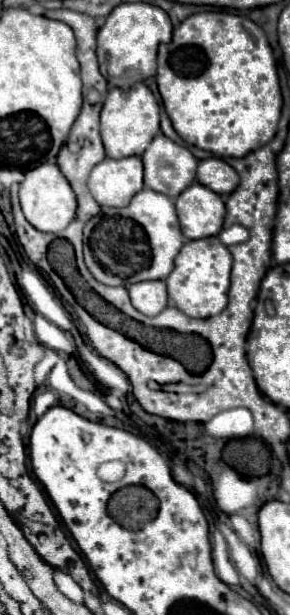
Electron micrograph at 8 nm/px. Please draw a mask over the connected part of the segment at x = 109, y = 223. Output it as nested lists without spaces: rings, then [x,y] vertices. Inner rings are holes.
[[[143,188],[133,196],[131,204],[125,208],[101,208],[101,212],[85,226],[85,266],[93,278],[105,286],[125,286],[143,280],[165,280],[173,270],[173,260],[179,254],[185,238],[179,228],[177,212],[173,208],[173,198],[159,194],[155,190]]]

